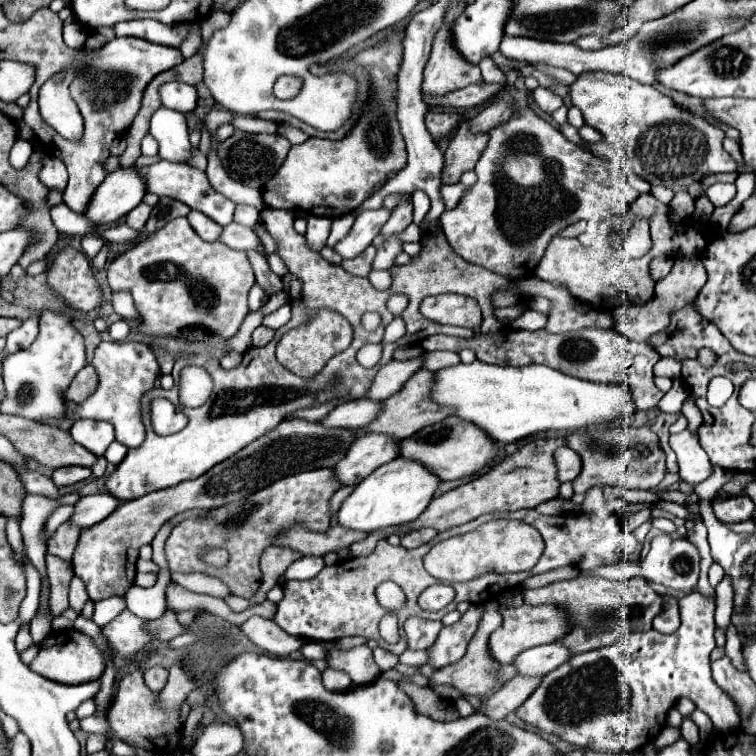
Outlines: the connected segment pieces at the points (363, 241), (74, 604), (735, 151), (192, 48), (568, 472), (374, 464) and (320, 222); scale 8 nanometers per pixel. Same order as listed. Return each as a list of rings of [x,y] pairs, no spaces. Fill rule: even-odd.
[[[379,208],[379,210],[365,210],[363,214],[357,216],[357,220],[351,226],[349,234],[333,246],[333,250],[337,254],[341,254],[341,258],[355,258],[355,256],[359,256],[373,242],[373,238],[379,234],[381,226],[389,220],[389,214],[391,212],[383,210],[383,208]]]
[[[77,576],[71,580],[71,586],[69,586],[69,602],[71,602],[71,608],[81,612],[81,608],[85,606],[85,602],[89,600],[87,596],[87,590],[85,590],[85,584],[83,580],[79,580]]]
[[[726,137],[723,140],[723,147],[737,161],[736,171],[739,172],[744,164],[739,144],[735,140]]]
[[[190,24],[189,33],[180,45],[179,49],[185,59],[193,56],[197,48],[201,45],[201,26],[200,24]]]
[[[561,446],[555,450],[555,466],[559,482],[571,482],[581,470],[581,458],[571,448]]]
[[[365,434],[357,438],[345,452],[343,460],[333,466],[335,480],[341,486],[359,484],[381,464],[387,464],[397,458],[397,446],[397,440],[387,438],[383,434]]]
[[[310,215],[307,220],[307,232],[305,232],[307,244],[313,246],[313,250],[321,250],[325,246],[329,230],[331,230],[330,218]]]

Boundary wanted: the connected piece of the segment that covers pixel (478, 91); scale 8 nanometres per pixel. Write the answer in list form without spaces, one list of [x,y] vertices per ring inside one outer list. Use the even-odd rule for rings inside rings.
[[[483,82],[483,84],[471,84],[471,86],[467,86],[467,88],[449,92],[449,94],[443,96],[443,98],[425,96],[423,100],[425,100],[429,106],[471,108],[471,106],[477,106],[477,104],[483,104],[483,102],[495,98],[499,92],[501,92],[501,84],[487,84],[487,82]]]

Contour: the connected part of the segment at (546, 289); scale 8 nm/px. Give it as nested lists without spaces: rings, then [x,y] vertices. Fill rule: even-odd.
[[[527,278],[521,282],[520,286],[521,290],[530,297],[534,294],[541,294],[553,300],[553,308],[549,312],[549,320],[545,326],[547,332],[571,332],[571,330],[579,330],[585,326],[601,326],[603,330],[609,330],[615,326],[615,320],[611,314],[597,312],[597,310],[583,314],[583,312],[573,310],[573,298],[551,282]]]

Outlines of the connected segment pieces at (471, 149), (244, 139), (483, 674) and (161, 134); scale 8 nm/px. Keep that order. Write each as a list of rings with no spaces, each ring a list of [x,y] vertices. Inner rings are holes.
[[[461,122],[459,128],[453,132],[453,138],[449,140],[449,146],[445,150],[445,164],[443,164],[443,184],[455,184],[461,180],[461,174],[467,170],[473,170],[479,156],[487,148],[489,134],[469,132],[469,122]]]
[[[235,130],[231,138],[219,144],[217,156],[233,180],[239,180],[251,188],[261,190],[267,184],[267,180],[271,180],[271,176],[275,176],[275,172],[281,168],[289,150],[291,150],[291,144],[281,134],[247,134],[247,132]]]
[[[493,600],[493,602],[487,602],[483,604],[483,618],[479,622],[479,628],[475,632],[475,636],[471,638],[469,646],[467,646],[467,652],[461,660],[457,660],[455,664],[449,664],[445,668],[439,668],[435,670],[435,674],[431,676],[431,686],[437,686],[437,684],[449,684],[449,686],[455,686],[461,694],[465,696],[485,696],[489,694],[495,686],[497,686],[497,680],[493,678],[493,670],[499,668],[499,664],[489,656],[487,652],[487,640],[491,636],[491,632],[495,628],[499,628],[501,624],[501,614],[499,614],[499,604]]]
[[[161,106],[151,118],[149,134],[159,142],[161,160],[187,162],[191,158],[193,146],[189,144],[187,136],[185,114]]]

